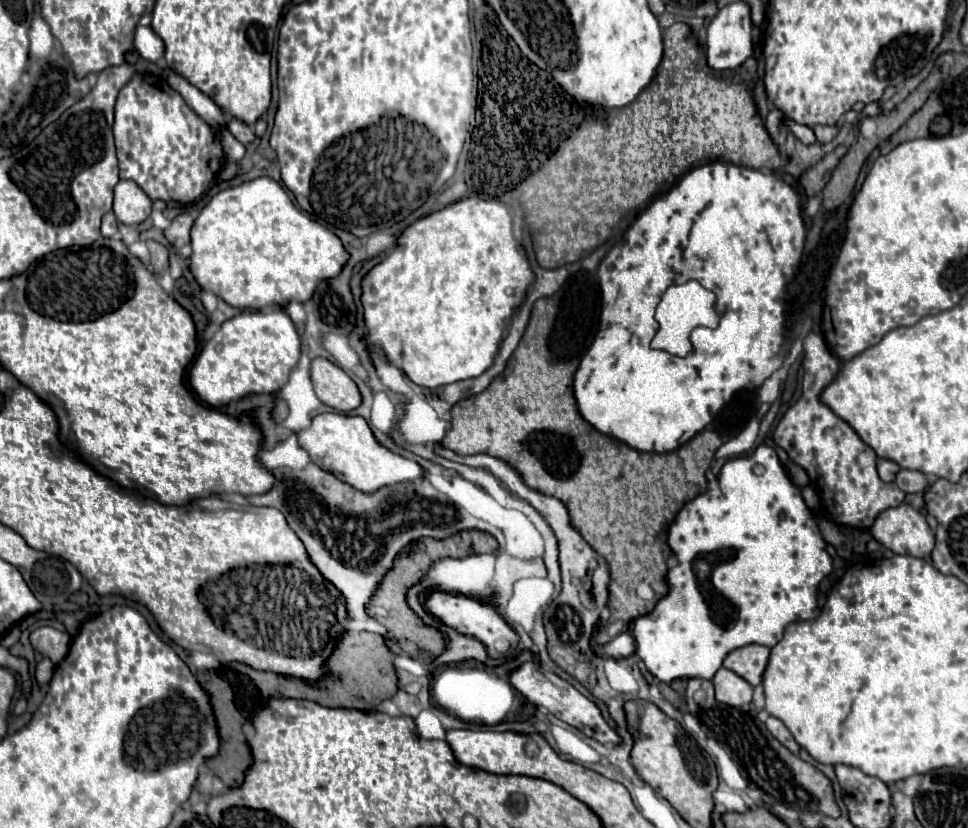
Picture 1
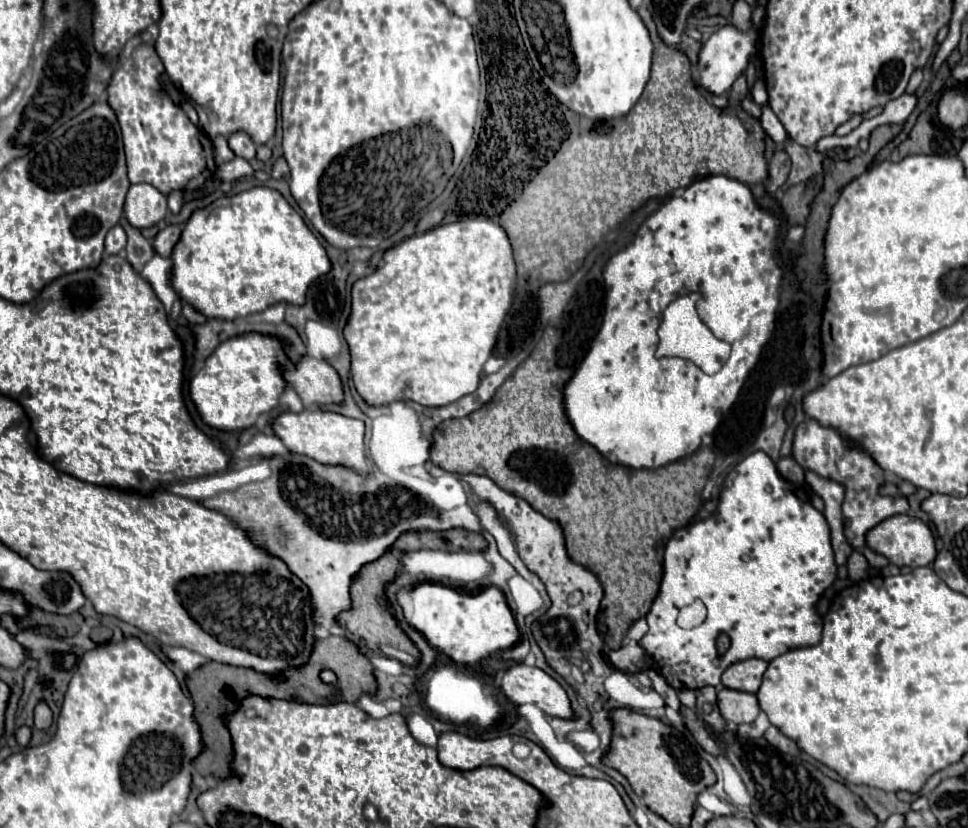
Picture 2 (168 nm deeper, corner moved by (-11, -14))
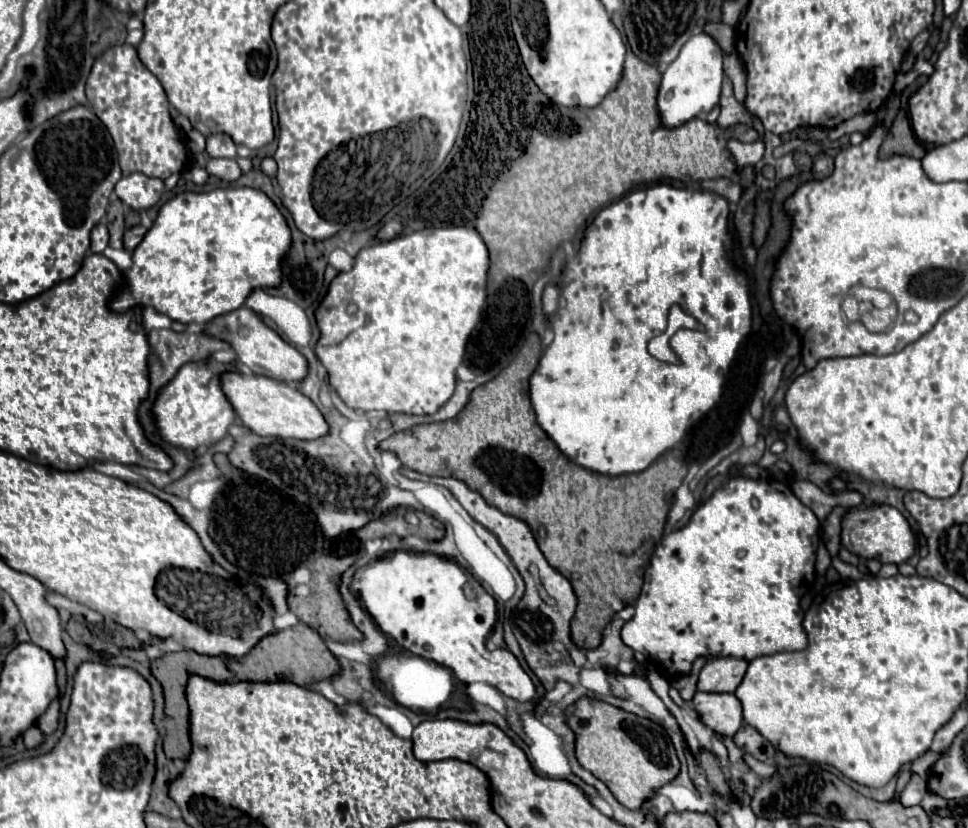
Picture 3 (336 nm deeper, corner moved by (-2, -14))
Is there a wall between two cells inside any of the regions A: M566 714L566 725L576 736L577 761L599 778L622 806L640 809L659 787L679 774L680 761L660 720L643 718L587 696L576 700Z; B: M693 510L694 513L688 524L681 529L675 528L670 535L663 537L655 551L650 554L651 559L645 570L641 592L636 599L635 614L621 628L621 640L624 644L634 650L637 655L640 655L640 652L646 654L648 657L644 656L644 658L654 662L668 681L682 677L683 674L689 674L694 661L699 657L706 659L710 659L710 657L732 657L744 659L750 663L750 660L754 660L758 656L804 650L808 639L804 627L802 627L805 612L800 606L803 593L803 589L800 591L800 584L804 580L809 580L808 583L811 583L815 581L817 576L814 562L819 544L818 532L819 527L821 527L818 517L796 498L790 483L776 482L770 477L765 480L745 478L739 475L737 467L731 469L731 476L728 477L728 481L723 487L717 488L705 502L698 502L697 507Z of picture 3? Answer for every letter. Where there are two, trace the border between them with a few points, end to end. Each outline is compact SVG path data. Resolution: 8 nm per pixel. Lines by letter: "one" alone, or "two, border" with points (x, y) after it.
A: one
B: one

